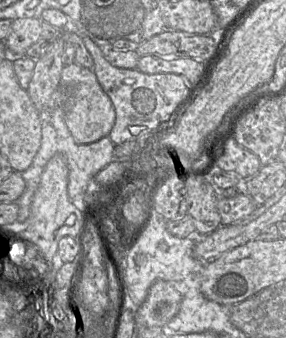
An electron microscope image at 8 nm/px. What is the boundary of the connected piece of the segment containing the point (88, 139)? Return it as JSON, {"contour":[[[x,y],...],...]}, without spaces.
{"contour":[[[75,63],[65,65],[60,86],[65,89],[65,123],[75,143],[87,145],[108,136],[115,123],[115,109],[93,70]]]}

